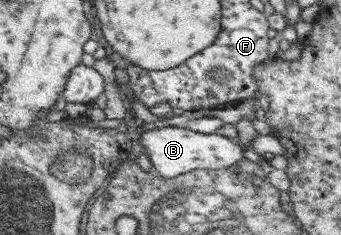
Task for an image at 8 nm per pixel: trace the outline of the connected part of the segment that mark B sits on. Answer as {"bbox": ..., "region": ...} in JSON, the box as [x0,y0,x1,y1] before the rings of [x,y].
{"bbox":[136,126,245,178],"region":[[[167,126],[140,132],[136,136],[140,138],[147,155],[154,162],[154,167],[167,178],[175,178],[199,169],[221,170],[237,164],[244,158],[245,150],[242,145],[218,133],[196,133],[186,127]]]}

